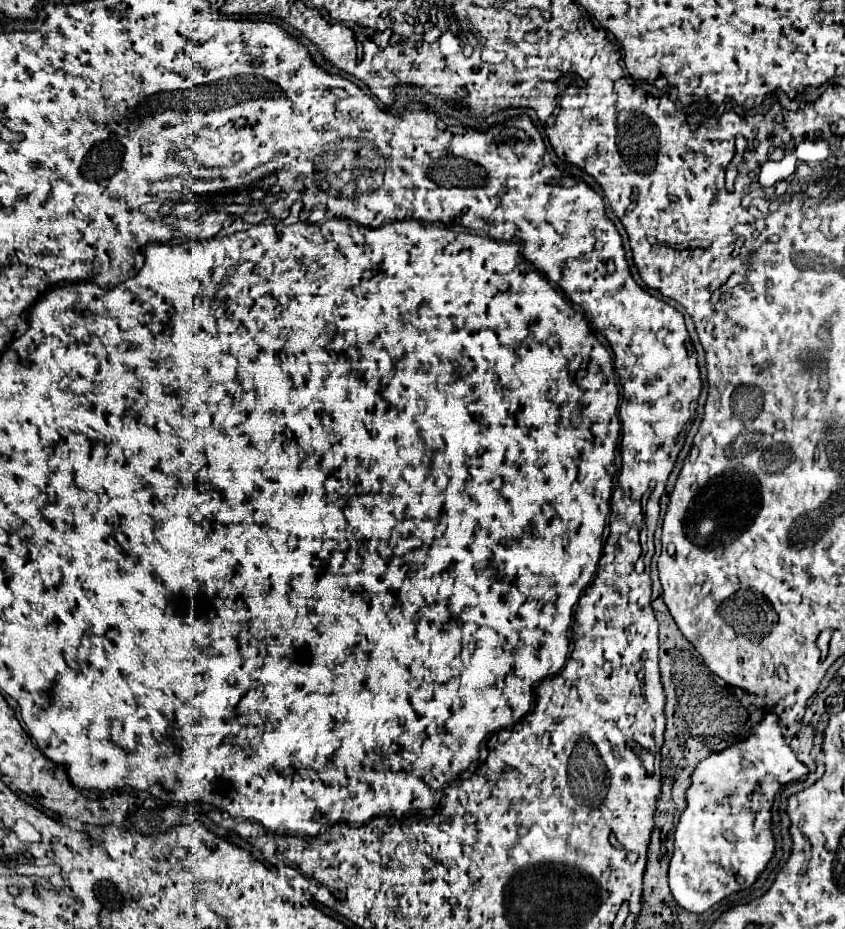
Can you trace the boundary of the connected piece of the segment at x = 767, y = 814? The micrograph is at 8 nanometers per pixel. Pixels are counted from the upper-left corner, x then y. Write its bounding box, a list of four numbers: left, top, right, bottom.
[669,713,807,913]

